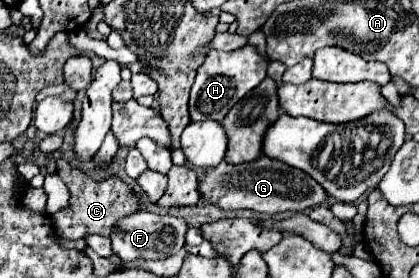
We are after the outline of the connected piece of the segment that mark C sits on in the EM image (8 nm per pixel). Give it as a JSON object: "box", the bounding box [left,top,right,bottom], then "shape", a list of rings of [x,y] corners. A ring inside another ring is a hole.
{"box":[53,159,141,239],"shape":[[[57,159],[57,175],[61,177],[61,181],[67,185],[71,193],[69,205],[53,215],[53,225],[55,225],[57,235],[63,235],[67,239],[81,239],[89,233],[111,237],[113,225],[121,221],[121,217],[141,211],[139,197],[117,175],[111,175],[103,181],[95,181],[85,171],[77,171],[75,167],[71,167],[71,163],[65,159]]]}

